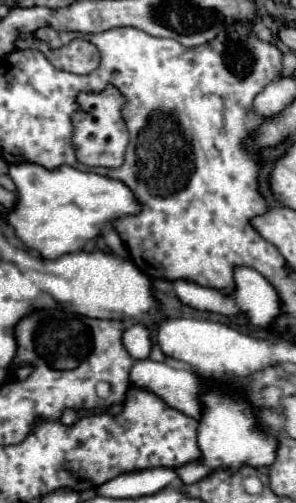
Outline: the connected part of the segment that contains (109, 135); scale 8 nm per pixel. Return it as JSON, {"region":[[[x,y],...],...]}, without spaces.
{"region":[[[107,84],[101,92],[79,92],[79,108],[73,112],[73,150],[81,164],[85,166],[103,166],[103,168],[121,168],[125,162],[125,150],[129,144],[129,132],[123,118],[125,96],[113,86]]]}

